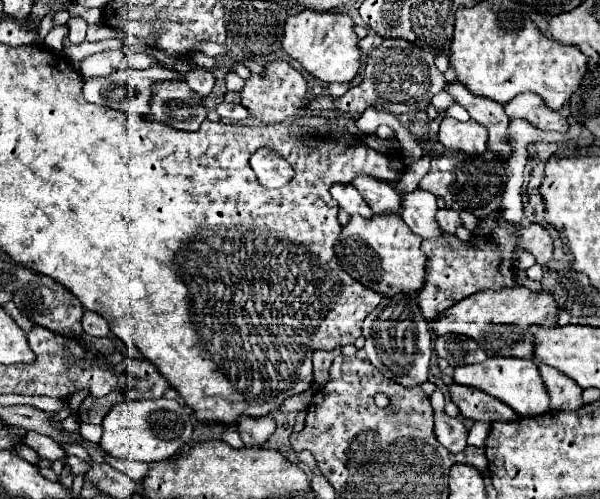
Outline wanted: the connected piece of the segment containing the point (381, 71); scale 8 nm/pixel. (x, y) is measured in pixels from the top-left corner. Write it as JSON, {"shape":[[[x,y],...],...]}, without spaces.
{"shape":[[[384,40],[368,56],[362,84],[356,88],[350,88],[348,94],[336,98],[334,108],[340,112],[356,114],[356,116],[360,116],[362,110],[368,106],[386,110],[390,114],[404,114],[404,112],[420,114],[430,106],[432,96],[446,86],[444,74],[436,70],[434,58],[436,58],[434,52],[414,46],[406,40]]]}

